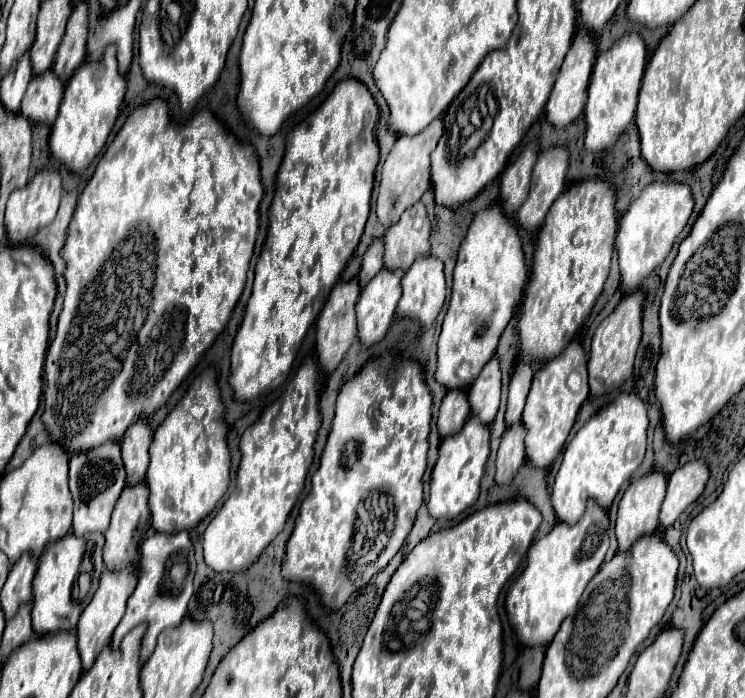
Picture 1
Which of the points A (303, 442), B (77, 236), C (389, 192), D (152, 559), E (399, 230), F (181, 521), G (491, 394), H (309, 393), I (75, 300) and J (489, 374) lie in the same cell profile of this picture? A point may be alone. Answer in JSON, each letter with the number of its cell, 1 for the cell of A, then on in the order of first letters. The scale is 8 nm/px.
{"A":1,"B":2,"C":3,"D":4,"E":5,"F":6,"G":7,"H":1,"I":2,"J":7}

